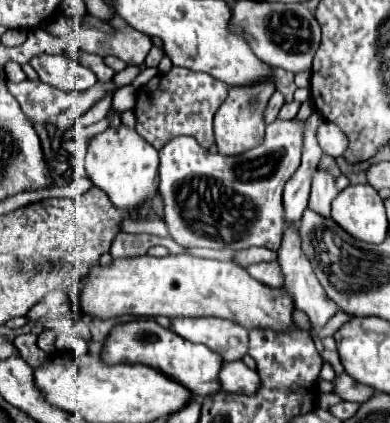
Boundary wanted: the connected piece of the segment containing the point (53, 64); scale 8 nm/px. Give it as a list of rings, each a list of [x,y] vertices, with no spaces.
[[[43,55],[31,59],[31,67],[37,71],[43,83],[49,83],[61,91],[85,91],[97,83],[97,77],[91,69],[83,67],[67,55]]]

